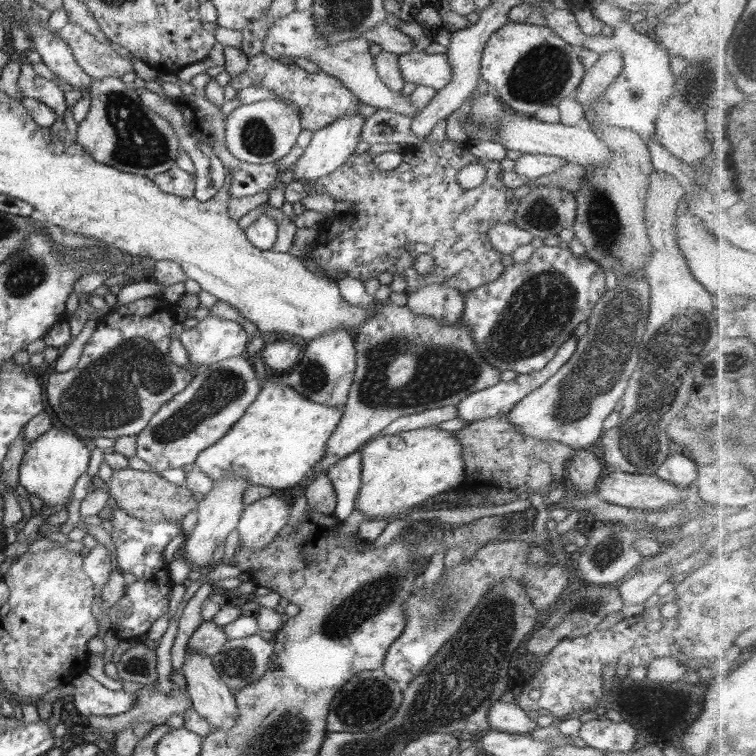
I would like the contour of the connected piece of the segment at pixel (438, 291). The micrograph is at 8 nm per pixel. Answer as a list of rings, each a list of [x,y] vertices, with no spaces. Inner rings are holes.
[[[438,281],[410,290],[407,307],[412,309],[412,313],[430,315],[452,325],[463,315],[465,296],[458,289],[452,289],[446,281]]]

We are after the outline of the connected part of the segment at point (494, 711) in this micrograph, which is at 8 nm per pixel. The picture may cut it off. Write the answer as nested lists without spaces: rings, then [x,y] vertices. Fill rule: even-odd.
[[[500,699],[488,709],[487,720],[494,731],[510,734],[528,735],[538,728],[538,723],[532,720],[522,707],[515,702],[506,703]]]

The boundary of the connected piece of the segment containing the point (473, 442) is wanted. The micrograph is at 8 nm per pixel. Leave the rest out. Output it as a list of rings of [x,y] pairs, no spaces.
[[[502,414],[492,418],[472,421],[468,426],[460,428],[460,430],[452,431],[456,435],[457,440],[463,447],[462,457],[465,467],[465,478],[460,492],[470,492],[482,495],[483,499],[492,499],[491,503],[484,502],[478,506],[498,506],[507,504],[510,500],[515,500],[517,496],[525,492],[538,493],[543,497],[548,496],[551,492],[551,484],[557,481],[565,481],[565,470],[567,461],[573,454],[573,449],[570,446],[560,444],[558,442],[548,442],[529,438],[520,433],[520,429],[510,424],[508,415]]]

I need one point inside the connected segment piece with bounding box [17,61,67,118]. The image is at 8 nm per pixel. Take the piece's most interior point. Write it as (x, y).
(32, 85)

